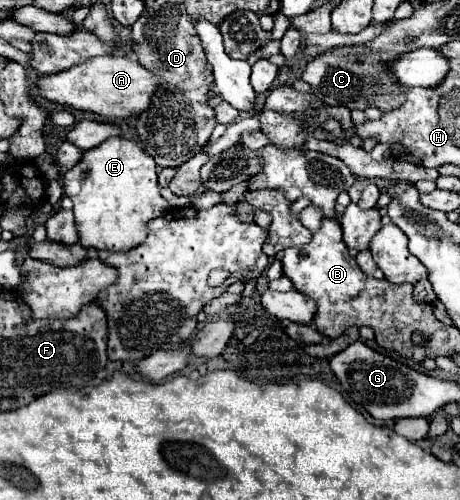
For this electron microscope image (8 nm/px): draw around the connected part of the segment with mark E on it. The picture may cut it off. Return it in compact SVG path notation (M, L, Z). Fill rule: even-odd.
M112 137L98 145L96 149L90 149L84 153L82 161L74 165L70 171L62 175L62 187L64 195L68 195L74 203L74 219L76 219L76 231L80 237L80 245L86 249L98 249L98 251L130 251L136 245L144 243L148 233L148 223L156 217L162 217L170 209L168 201L160 195L158 179L156 179L156 163L150 155L146 155L134 141L124 137Z

